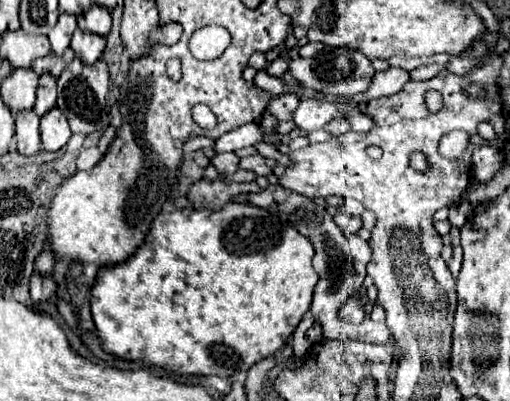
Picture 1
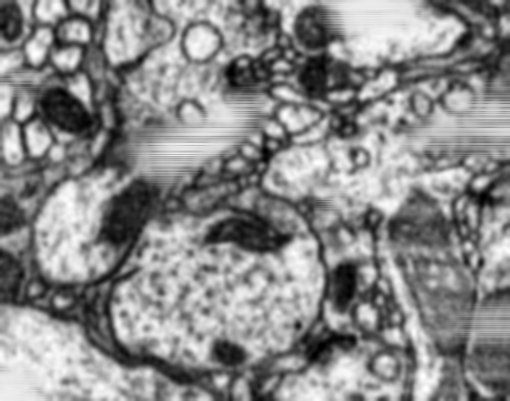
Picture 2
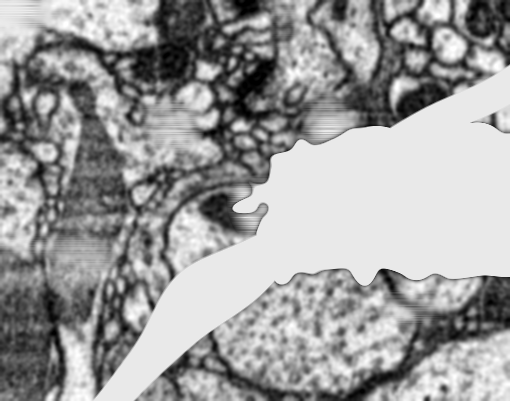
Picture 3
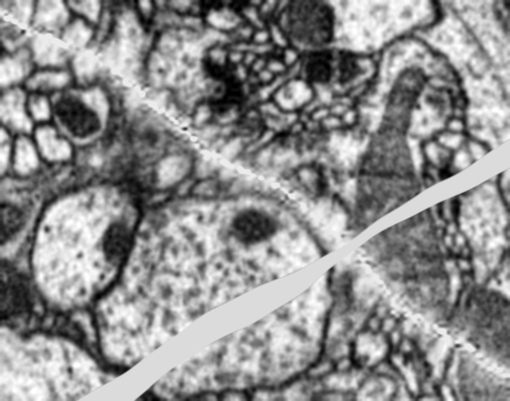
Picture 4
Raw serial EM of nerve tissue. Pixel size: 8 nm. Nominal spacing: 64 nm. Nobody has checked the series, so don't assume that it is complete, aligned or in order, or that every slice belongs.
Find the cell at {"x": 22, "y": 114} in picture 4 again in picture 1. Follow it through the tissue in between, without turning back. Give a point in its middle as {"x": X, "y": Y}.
{"x": 19, "y": 89}

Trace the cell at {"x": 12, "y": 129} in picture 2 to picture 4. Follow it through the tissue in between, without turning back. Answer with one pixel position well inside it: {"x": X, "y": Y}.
{"x": 26, "y": 162}

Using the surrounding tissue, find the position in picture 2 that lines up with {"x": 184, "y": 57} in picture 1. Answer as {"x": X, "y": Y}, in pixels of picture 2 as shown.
{"x": 175, "y": 56}

